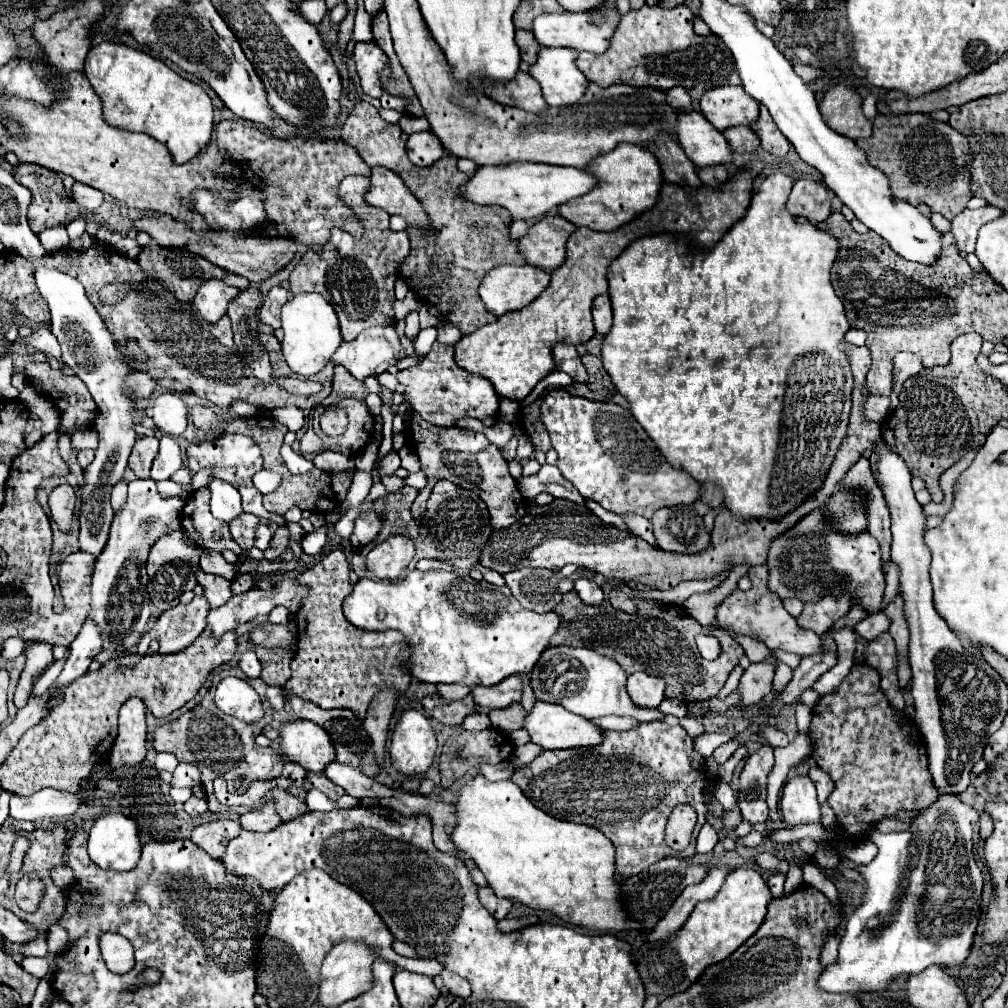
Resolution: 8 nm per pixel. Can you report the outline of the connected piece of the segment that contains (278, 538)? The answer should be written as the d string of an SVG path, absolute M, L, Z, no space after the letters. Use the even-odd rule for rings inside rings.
M279 528L279 530L275 532L275 536L273 536L269 548L265 550L265 558L267 558L267 560L279 558L279 556L289 548L289 540L291 540L289 530L287 530L287 528Z

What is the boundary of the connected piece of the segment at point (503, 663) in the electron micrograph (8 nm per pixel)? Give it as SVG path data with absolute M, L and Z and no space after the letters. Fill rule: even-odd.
M411 570L401 582L381 582L361 578L343 604L345 618L369 632L399 630L411 642L411 676L429 684L465 684L465 686L493 686L511 674L529 674L537 664L543 650L549 648L551 636L557 632L561 620L557 612L537 614L521 608L519 600L507 586L493 586L489 582L477 582L471 576L457 572Z

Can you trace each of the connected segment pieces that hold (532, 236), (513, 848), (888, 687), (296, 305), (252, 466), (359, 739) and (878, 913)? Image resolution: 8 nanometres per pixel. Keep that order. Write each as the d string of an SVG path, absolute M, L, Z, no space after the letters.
M545 216L519 240L519 252L527 256L529 264L551 272L563 264L565 242L571 232L575 232L571 222L563 220L561 216Z
M477 774L467 786L461 788L457 802L457 820L459 824L451 834L451 840L455 842L459 852L475 860L497 896L517 900L533 910L549 910L567 924L599 932L623 932L639 928L639 924L631 924L631 920L623 916L623 908L619 908L615 850L611 840L607 840L607 836L603 836L603 832L599 832L597 828L557 820L535 808L531 800L525 798L521 788L517 788L511 780L489 782L481 774Z
M885 632L877 640L869 642L865 660L869 666L879 670L881 688L889 698L889 702L895 704L895 708L903 710L905 704L903 704L903 692L897 686L897 650L895 650L893 638Z
M299 294L291 298L281 310L281 320L283 320L281 328L285 332L285 340L281 344L283 356L289 368L299 376L309 378L317 374L331 360L333 352L343 342L337 314L331 308L331 304L319 294Z
M223 434L223 436L211 438L211 440L189 442L187 448L185 448L185 454L187 454L185 468L189 468L191 472L199 472L203 468L211 468L211 478L217 478L217 480L223 480L227 484L233 484L239 490L239 494L243 496L243 510L245 512L251 512L251 514L255 514L259 518L267 518L267 520L271 520L275 524L283 522L283 518L271 516L263 508L263 504L261 504L263 494L253 486L253 474L263 468L263 456L261 456L259 446L251 438L241 436L241 434Z
M289 696L289 702L291 702L291 708L293 712L303 718L303 720L311 720L315 724L319 724L321 728L325 728L329 732L329 736L333 738L335 742L335 750L337 750L337 762L341 764L349 764L353 768L359 768L363 774L375 778L379 774L379 766L377 766L377 760L375 760L375 752L373 752L373 746L371 746L371 738L369 734L365 732L361 720L357 720L357 716L353 716L351 710L323 710L311 702L305 702L301 698L295 698L295 696Z
M949 794L939 796L935 804L921 810L921 814L911 822L909 832L871 832L869 840L877 844L879 854L871 864L859 866L859 872L867 880L867 892L861 906L845 914L847 928L839 944L839 960L837 964L827 966L817 982L823 990L861 996L865 992L881 992L893 978L901 974L919 974L931 964L955 966L965 962L971 954L981 916L983 874L973 858L971 840L977 820L979 814L971 806Z

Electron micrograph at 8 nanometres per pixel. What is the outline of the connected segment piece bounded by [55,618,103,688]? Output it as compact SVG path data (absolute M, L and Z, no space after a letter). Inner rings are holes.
M87 618L85 624L81 626L81 632L77 634L77 638L71 642L71 656L63 668L63 672L59 674L55 688L67 688L75 678L83 676L89 668L89 664L93 662L93 658L101 652L101 636L99 636L99 628L95 628L95 620Z

